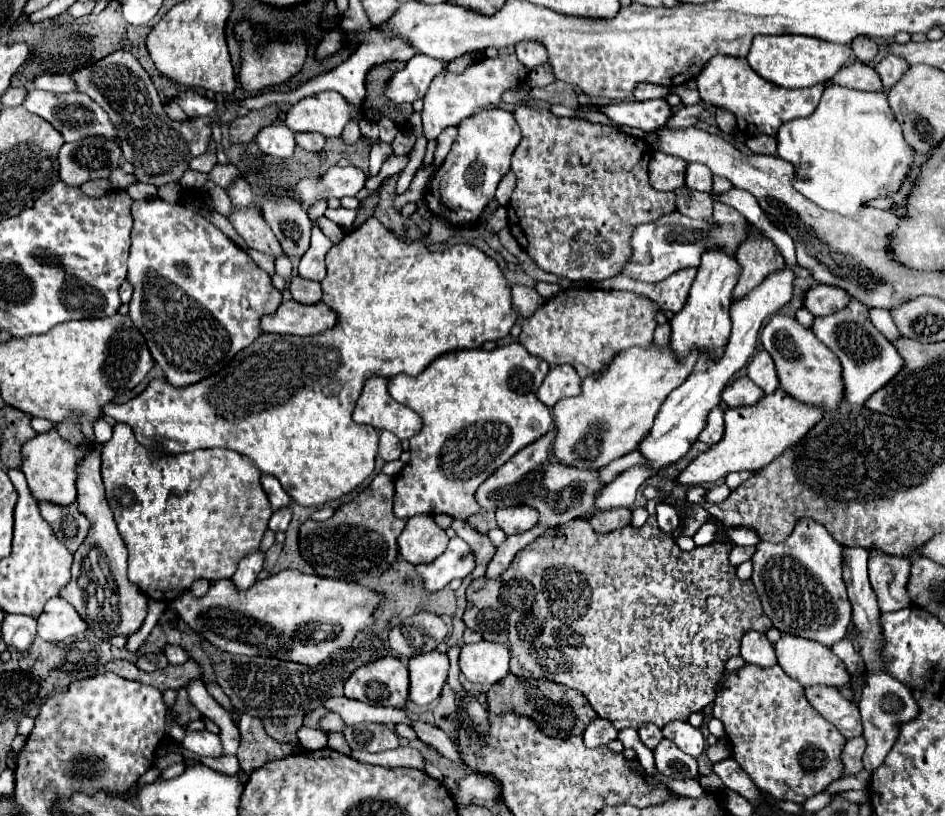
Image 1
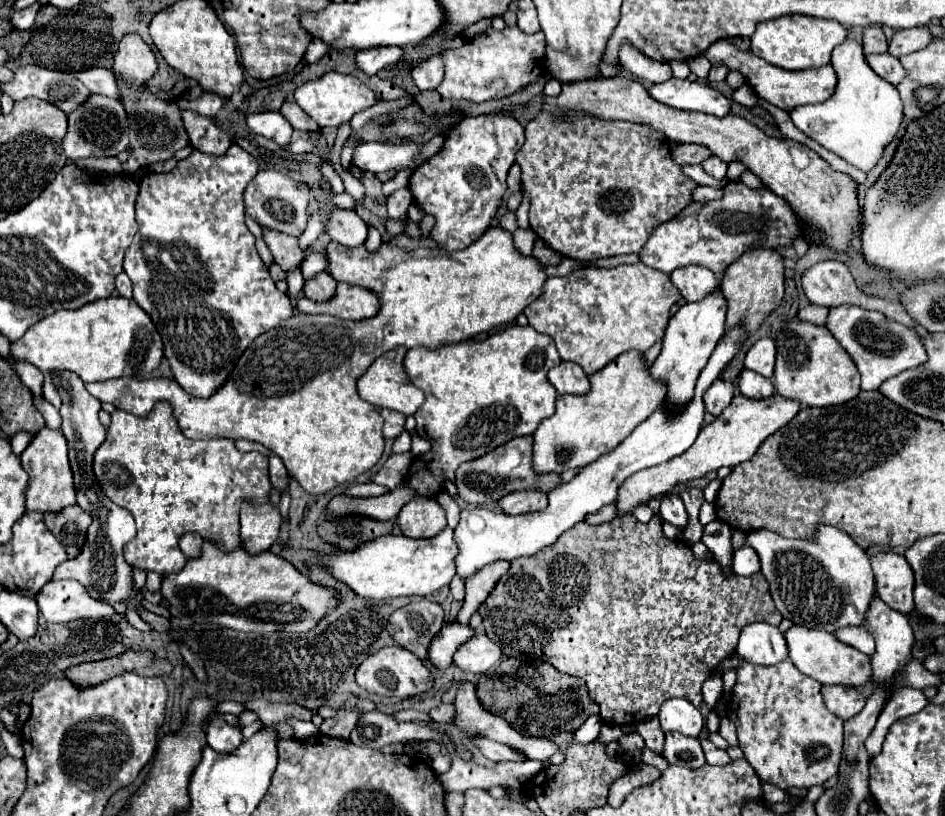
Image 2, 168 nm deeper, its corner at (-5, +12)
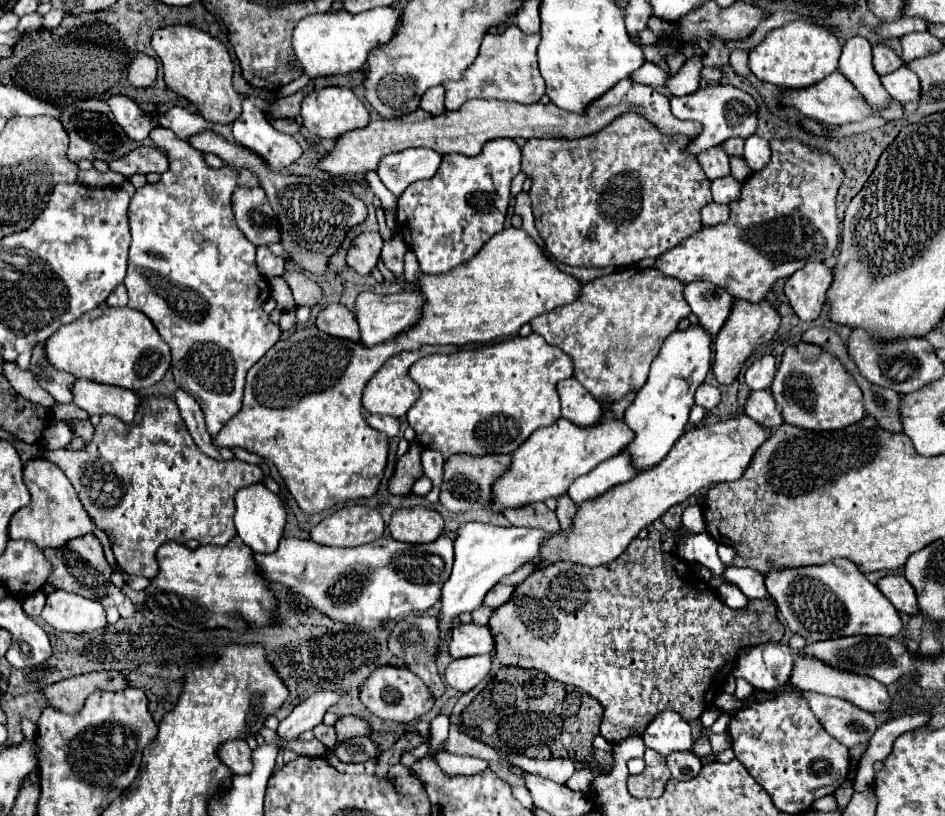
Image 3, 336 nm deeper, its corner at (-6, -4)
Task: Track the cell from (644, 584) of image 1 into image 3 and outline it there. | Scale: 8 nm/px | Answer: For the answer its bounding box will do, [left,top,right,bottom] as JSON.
[490,530,786,744]

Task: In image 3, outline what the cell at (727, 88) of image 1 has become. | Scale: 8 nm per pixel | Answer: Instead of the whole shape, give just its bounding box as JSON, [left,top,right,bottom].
[782,70,902,126]

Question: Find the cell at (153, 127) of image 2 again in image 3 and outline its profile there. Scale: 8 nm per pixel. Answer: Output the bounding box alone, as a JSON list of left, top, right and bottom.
[128,54,158,88]

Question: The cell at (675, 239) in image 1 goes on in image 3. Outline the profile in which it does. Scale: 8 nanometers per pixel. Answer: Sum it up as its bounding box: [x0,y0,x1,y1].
[656,138,844,304]

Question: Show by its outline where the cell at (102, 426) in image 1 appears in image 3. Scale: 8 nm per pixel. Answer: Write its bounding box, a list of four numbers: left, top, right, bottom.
[66,418,94,440]

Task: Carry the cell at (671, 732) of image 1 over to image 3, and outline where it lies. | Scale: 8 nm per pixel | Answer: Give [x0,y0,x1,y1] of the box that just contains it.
[642,710,694,756]

